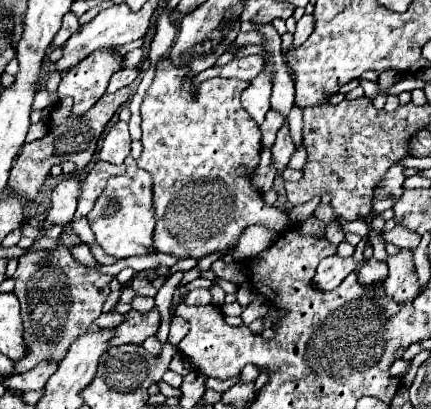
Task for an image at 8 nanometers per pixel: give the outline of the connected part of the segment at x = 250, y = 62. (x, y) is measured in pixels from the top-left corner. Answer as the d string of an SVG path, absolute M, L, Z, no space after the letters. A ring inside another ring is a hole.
M249 55L244 58L234 58L232 62L228 62L226 66L212 66L200 74L196 74L194 82L204 82L208 78L214 76L224 76L224 78L240 78L240 80L252 80L256 78L256 74L262 71L264 67L264 59L262 56Z

